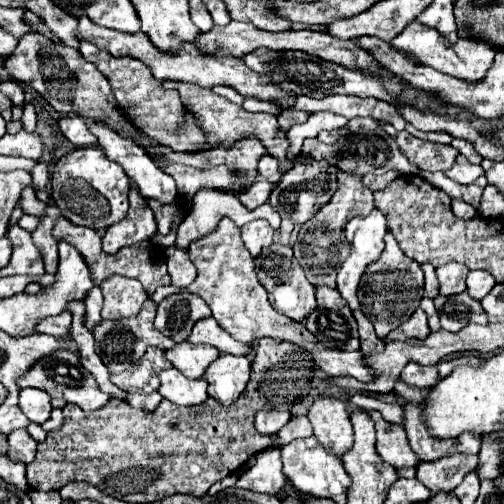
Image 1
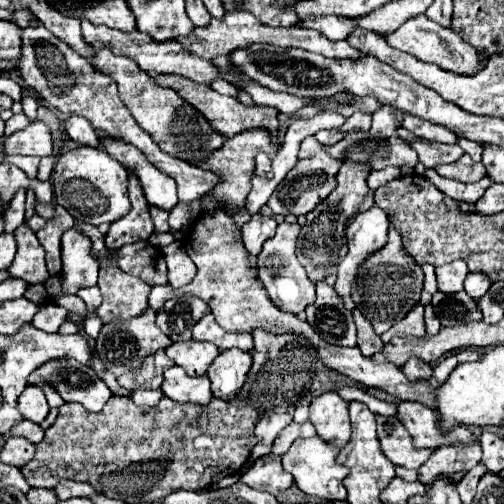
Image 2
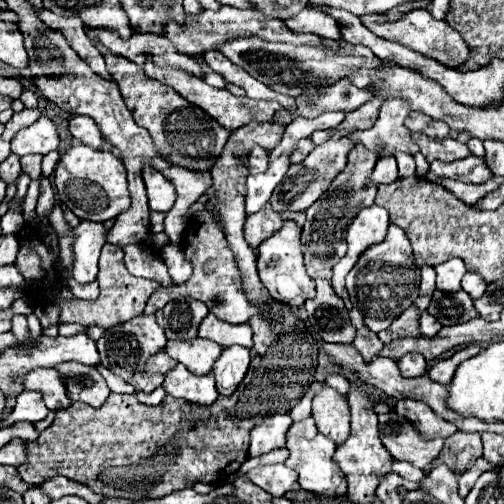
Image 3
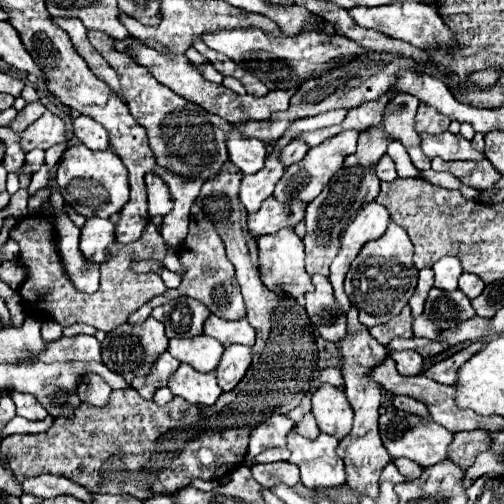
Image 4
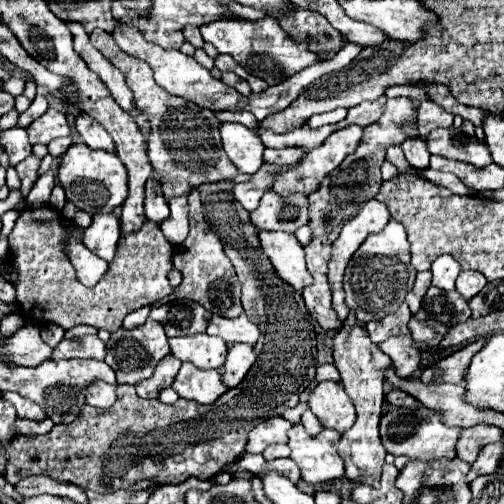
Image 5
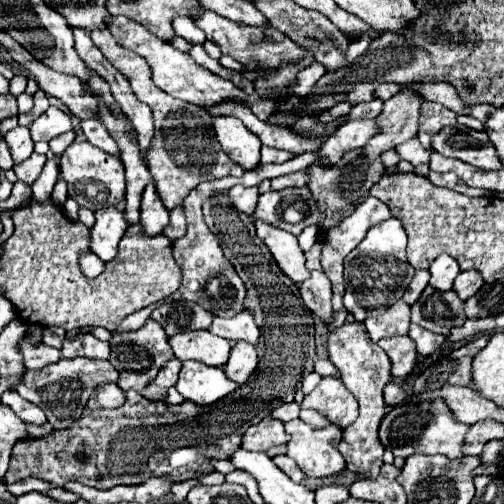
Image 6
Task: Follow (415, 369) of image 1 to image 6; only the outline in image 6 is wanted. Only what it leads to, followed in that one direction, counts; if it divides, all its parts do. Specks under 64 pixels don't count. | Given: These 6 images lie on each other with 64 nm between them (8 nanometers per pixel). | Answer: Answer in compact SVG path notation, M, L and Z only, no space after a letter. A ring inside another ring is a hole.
M390 336L382 338L378 346L388 354L392 362L392 376L394 378L404 378L412 372L416 364L416 344L408 336Z

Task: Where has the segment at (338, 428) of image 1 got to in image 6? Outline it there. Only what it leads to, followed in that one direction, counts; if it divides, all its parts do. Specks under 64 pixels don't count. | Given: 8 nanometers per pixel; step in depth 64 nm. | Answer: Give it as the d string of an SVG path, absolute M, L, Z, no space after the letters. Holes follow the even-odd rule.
M338 376L322 378L322 382L308 396L304 396L302 408L312 408L320 412L342 430L348 428L358 418L356 398L350 396L348 388L344 388Z

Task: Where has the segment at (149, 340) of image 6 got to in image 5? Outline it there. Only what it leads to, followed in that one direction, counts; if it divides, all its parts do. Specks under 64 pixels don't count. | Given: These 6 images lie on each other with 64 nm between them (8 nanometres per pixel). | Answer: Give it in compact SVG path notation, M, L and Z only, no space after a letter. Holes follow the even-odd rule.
M148 318L142 326L126 330L118 328L110 334L110 340L106 342L106 358L104 362L116 372L118 384L136 384L148 376L152 376L156 364L170 354L168 338L164 334L164 326L152 318Z

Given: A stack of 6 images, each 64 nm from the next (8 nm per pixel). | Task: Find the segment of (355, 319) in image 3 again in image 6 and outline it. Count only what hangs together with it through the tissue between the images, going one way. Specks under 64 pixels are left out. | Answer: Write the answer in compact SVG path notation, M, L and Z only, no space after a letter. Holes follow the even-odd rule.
M346 322L344 326L336 328L328 338L328 352L330 352L330 362L340 372L340 380L352 392L352 396L358 400L360 406L360 416L352 426L348 426L342 432L338 450L346 460L346 470L374 480L380 472L380 466L384 464L382 462L384 446L378 440L378 426L386 412L382 390L386 382L392 378L388 354L384 354L378 344L370 342L370 336L362 322Z

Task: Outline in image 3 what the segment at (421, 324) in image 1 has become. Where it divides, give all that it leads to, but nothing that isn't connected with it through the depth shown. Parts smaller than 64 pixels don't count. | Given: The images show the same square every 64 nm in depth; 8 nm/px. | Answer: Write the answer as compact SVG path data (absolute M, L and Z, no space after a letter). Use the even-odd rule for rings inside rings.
M410 306L406 312L402 312L402 316L398 316L398 318L392 322L392 326L390 326L386 332L380 332L378 338L380 338L384 344L388 344L388 342L392 342L392 340L396 340L396 338L406 338L406 336L418 338L418 336L422 336L422 334L420 334L420 324L418 324L418 320L420 320L420 310L418 310L416 306Z

